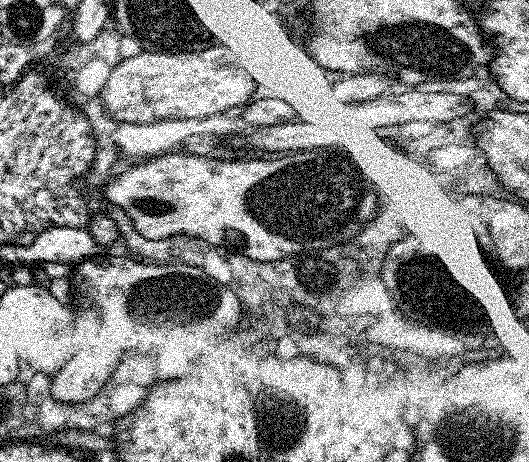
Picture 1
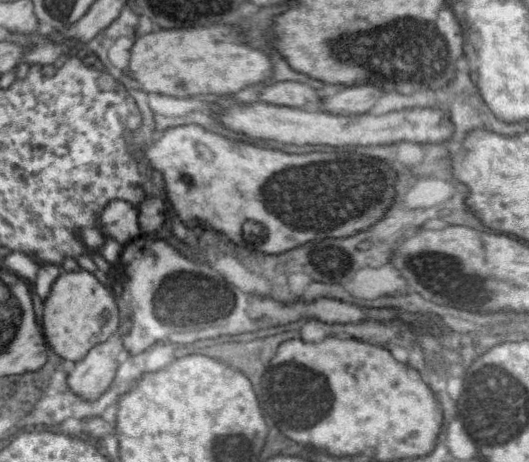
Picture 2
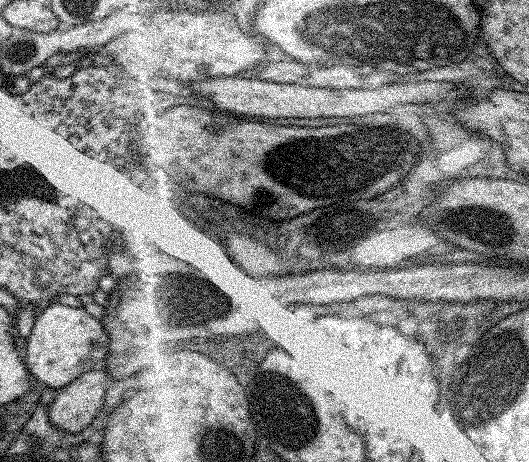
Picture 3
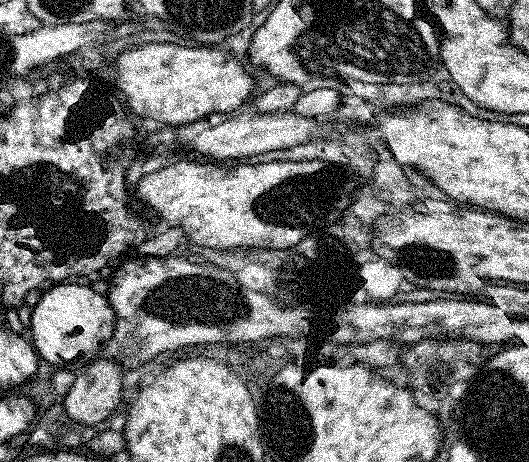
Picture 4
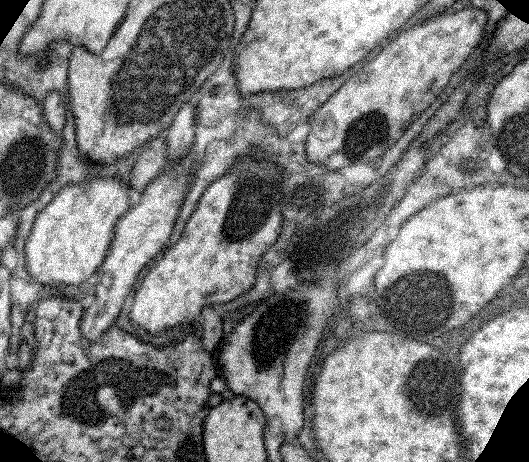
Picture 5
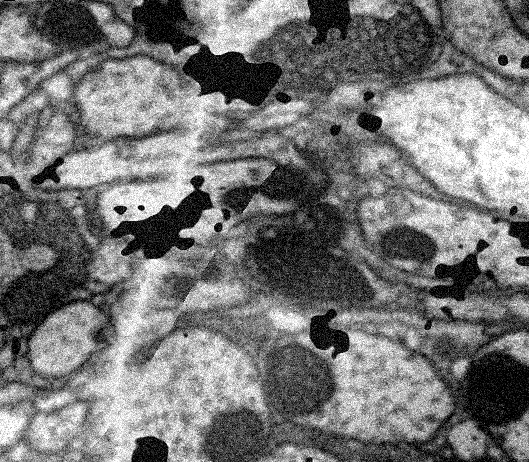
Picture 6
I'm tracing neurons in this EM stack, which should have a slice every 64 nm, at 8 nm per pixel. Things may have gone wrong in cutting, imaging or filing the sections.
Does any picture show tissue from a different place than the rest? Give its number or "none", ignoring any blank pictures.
none

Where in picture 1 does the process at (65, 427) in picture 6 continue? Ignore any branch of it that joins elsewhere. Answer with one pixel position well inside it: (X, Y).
(73, 385)

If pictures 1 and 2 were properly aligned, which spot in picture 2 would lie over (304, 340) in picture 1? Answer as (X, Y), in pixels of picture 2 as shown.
(334, 322)

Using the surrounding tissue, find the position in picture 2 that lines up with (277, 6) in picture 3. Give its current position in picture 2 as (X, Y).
(273, 24)

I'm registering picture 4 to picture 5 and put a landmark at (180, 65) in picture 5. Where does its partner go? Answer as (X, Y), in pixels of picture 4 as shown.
(341, 47)

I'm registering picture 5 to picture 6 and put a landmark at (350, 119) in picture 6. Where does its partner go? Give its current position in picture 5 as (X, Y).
(228, 121)

